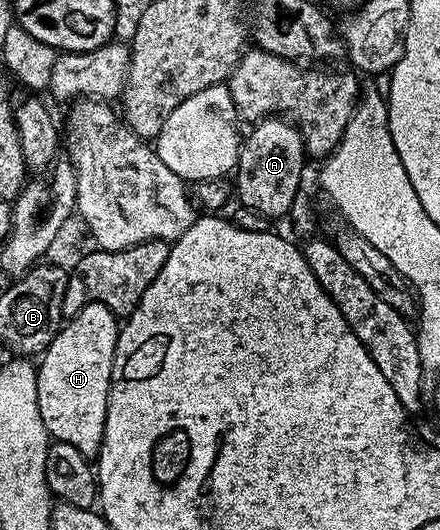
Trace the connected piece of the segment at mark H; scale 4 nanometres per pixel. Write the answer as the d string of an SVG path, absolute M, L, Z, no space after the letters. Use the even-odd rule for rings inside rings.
M87 301L86 307L58 331L57 338L48 344L36 366L36 392L44 428L53 441L72 444L76 452L91 460L97 459L104 440L104 420L119 329L119 319L104 304Z

